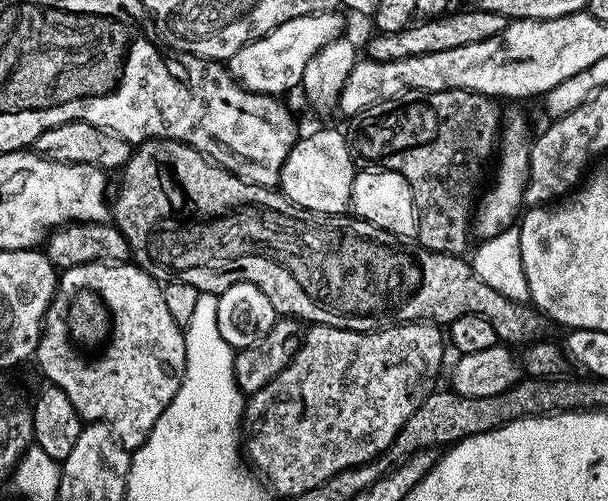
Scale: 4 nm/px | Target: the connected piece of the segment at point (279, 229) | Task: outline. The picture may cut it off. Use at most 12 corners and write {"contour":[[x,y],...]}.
{"contour":[[148,139],[112,222],[199,293],[251,283],[345,331],[548,320],[353,213],[298,207]]}

